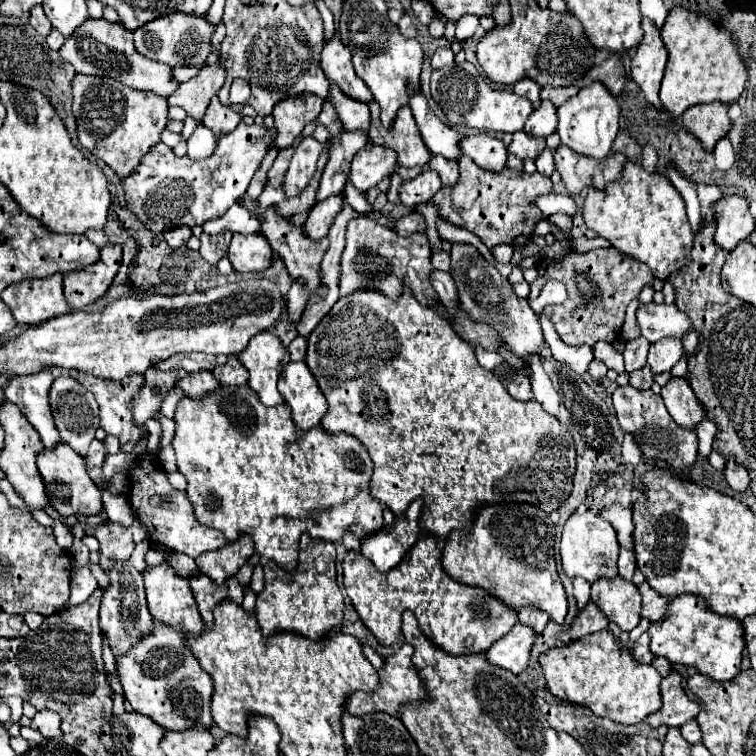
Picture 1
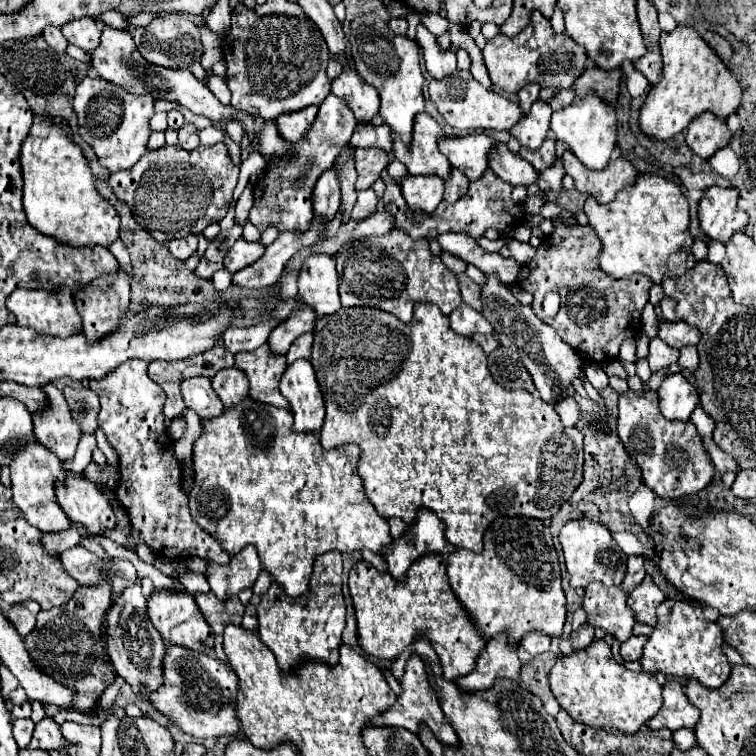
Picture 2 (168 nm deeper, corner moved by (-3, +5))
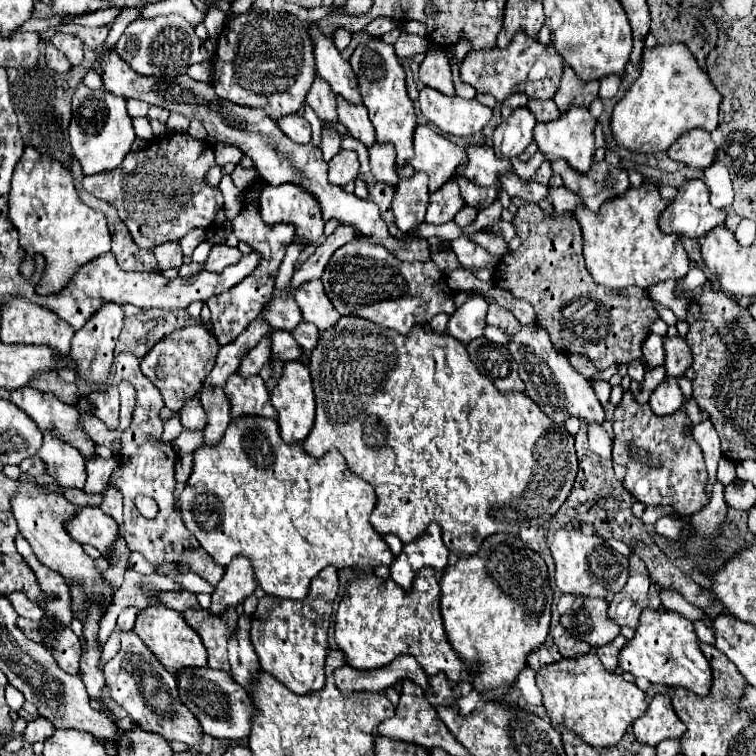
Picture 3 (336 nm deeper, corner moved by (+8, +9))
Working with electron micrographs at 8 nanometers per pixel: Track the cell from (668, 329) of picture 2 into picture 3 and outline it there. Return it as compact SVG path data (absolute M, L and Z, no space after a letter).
M665 337L665 375L667 377L683 377L685 371L691 367L691 349L689 345L677 337Z

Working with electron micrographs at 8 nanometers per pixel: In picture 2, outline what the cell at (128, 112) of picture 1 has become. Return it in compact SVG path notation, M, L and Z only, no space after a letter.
M84 77L76 87L74 113L78 115L80 137L92 145L98 163L108 171L130 169L144 155L152 133L148 121L154 115L154 97L132 95L102 77Z

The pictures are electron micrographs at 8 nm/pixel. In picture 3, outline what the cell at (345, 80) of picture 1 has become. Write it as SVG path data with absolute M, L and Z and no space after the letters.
M337 97L337 119L347 127L349 135L365 143L365 147L371 147L375 143L373 125L369 121L365 105L349 105L345 99Z

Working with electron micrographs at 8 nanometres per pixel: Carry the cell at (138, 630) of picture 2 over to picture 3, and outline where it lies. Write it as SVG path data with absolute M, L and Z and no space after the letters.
M135 631L121 633L121 651L105 665L105 687L111 699L117 701L141 729L159 733L167 741L187 743L189 747L201 743L201 723L185 709L177 693L177 679L149 653Z

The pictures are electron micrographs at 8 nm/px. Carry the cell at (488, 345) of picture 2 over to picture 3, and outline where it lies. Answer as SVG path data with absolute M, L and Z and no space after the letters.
M481 297L469 299L465 305L461 305L449 319L447 331L451 337L455 337L461 343L469 343L471 339L477 339L485 333L487 321L487 303Z

